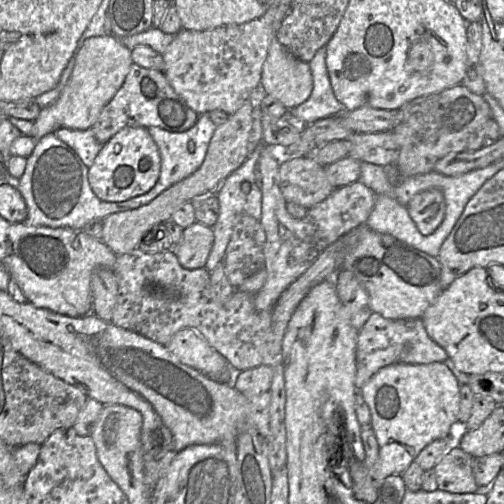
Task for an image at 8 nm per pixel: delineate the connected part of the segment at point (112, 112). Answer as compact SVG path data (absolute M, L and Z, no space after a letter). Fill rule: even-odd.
M132 64L123 85L103 107L90 128L104 145L127 126L159 127L169 132L184 132L195 125L199 115L173 90L163 72Z

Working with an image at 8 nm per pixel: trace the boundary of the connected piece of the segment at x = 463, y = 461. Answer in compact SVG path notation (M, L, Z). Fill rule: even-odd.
M454 442L433 468L438 489L455 494L476 492L478 486L472 472L472 459Z

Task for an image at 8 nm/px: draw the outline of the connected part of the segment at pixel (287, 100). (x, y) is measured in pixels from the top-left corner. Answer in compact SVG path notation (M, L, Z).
M275 38L263 65L260 88L288 110L296 108L313 90L310 64L294 57Z

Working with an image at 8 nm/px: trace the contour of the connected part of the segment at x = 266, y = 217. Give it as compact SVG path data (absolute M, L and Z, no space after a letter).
M267 145L259 149L258 171L262 177L261 225L265 231L264 268L267 278L255 294L258 310L272 310L284 290L300 277L332 243L351 230L366 224L376 201L377 194L357 181L335 189L325 200L307 210L301 219L292 217L286 208L279 187L280 160L278 151Z

